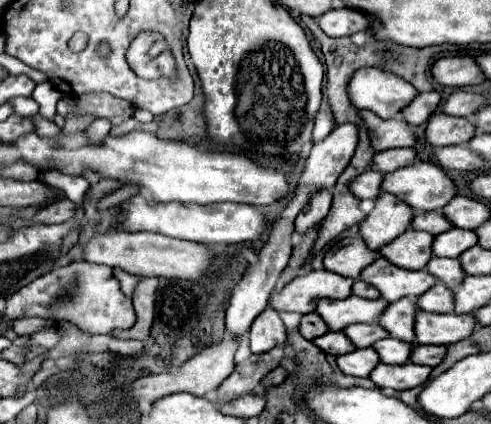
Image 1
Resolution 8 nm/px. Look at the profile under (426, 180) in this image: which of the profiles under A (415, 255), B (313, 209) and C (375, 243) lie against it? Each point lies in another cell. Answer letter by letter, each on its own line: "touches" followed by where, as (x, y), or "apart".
A: apart
B: apart
C: touches (399, 199)

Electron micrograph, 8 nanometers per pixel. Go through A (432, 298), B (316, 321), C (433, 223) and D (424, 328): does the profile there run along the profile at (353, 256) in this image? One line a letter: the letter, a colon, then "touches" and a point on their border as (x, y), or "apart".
A: apart
B: apart
C: apart
D: apart

